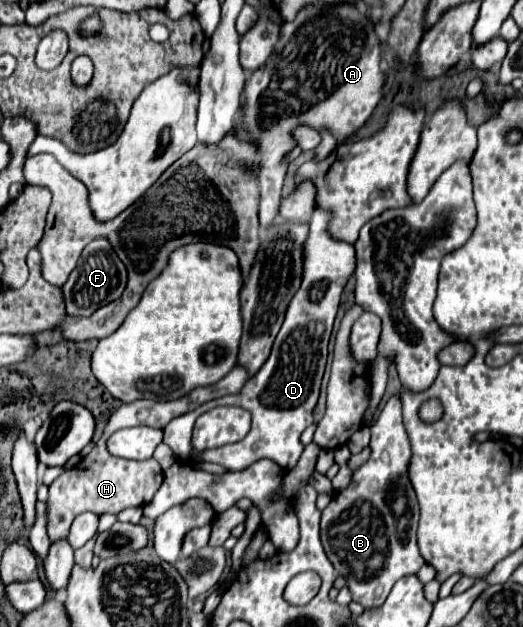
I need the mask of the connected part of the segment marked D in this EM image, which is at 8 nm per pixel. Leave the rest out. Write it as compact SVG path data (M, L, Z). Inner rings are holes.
M323 208L313 210L309 238L305 242L303 282L287 308L285 322L261 370L249 379L239 394L221 396L203 406L197 406L195 410L181 414L179 418L173 418L163 428L163 442L171 446L177 460L189 460L195 448L197 452L207 450L201 454L201 460L215 462L225 468L243 470L245 464L251 464L259 458L271 458L281 468L295 468L303 452L303 444L299 436L307 426L314 423L313 410L319 398L319 386L321 386L321 378L323 378L323 370L327 362L327 344L329 344L333 320L339 308L339 298L349 276L355 272L355 266L357 266L355 248L343 240L335 240L327 232L329 220L331 220L329 210L323 210ZM192 431L193 446L191 444ZM217 446L223 446L223 448L217 448ZM209 448L215 448L215 450L209 450Z

